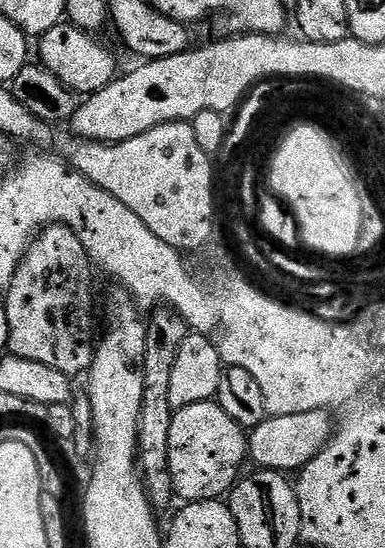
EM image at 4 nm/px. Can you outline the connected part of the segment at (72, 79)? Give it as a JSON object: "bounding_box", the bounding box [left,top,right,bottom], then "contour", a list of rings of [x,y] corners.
{"bounding_box":[37,24,119,96],"contour":[[[59,24],[52,28],[52,32],[44,32],[42,37],[37,39],[38,46],[37,61],[56,80],[60,80],[68,89],[74,91],[78,96],[89,96],[103,90],[107,84],[119,77],[118,62],[114,54],[95,35],[78,26]]]}

